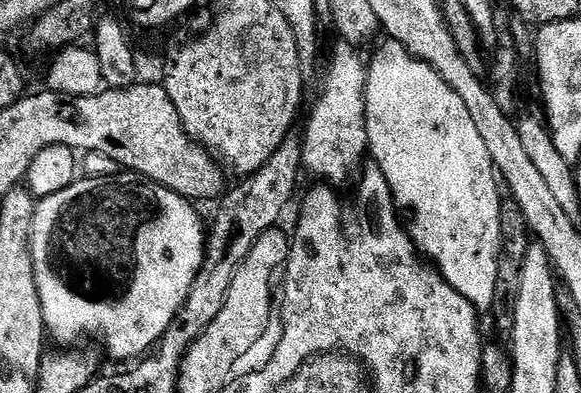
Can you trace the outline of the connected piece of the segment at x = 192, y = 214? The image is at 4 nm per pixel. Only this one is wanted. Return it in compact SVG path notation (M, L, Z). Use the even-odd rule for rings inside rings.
M89 177L74 181L71 187L63 191L55 191L55 195L47 195L36 202L33 210L33 230L29 246L31 247L31 263L33 264L33 275L35 277L35 287L39 293L39 303L43 313L43 323L45 324L46 334L58 341L58 346L73 347L77 340L84 333L91 336L105 337L105 349L117 361L125 361L128 357L140 358L148 354L161 340L161 336L171 327L171 319L183 307L187 295L191 291L191 283L195 283L195 275L205 258L205 238L206 230L201 229L201 217L196 213L194 206L180 197L175 191L167 187L157 185L153 181L144 179L129 179L125 189L121 185L116 185L113 181L104 181L101 177Z

